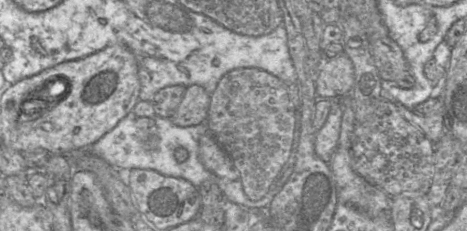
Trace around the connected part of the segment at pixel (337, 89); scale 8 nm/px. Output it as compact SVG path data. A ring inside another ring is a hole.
M345 52L335 58L323 58L316 80L317 98L334 98L351 93L355 72Z

